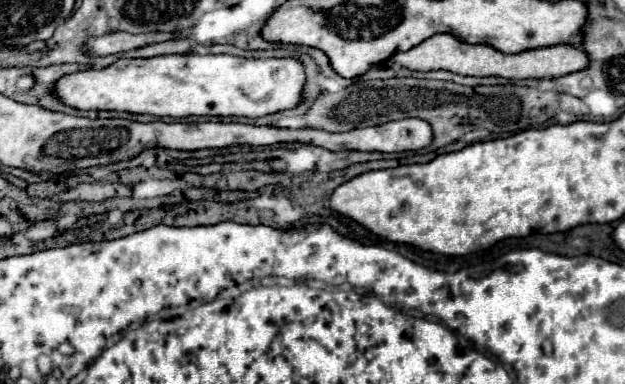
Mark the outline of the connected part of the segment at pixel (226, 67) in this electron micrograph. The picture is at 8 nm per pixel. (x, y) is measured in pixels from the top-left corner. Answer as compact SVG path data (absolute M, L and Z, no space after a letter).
M163 55L151 59L117 59L105 69L87 69L63 75L51 87L57 99L81 111L127 111L157 117L263 117L289 107L301 99L305 83L303 65L295 59L243 59L233 55Z

